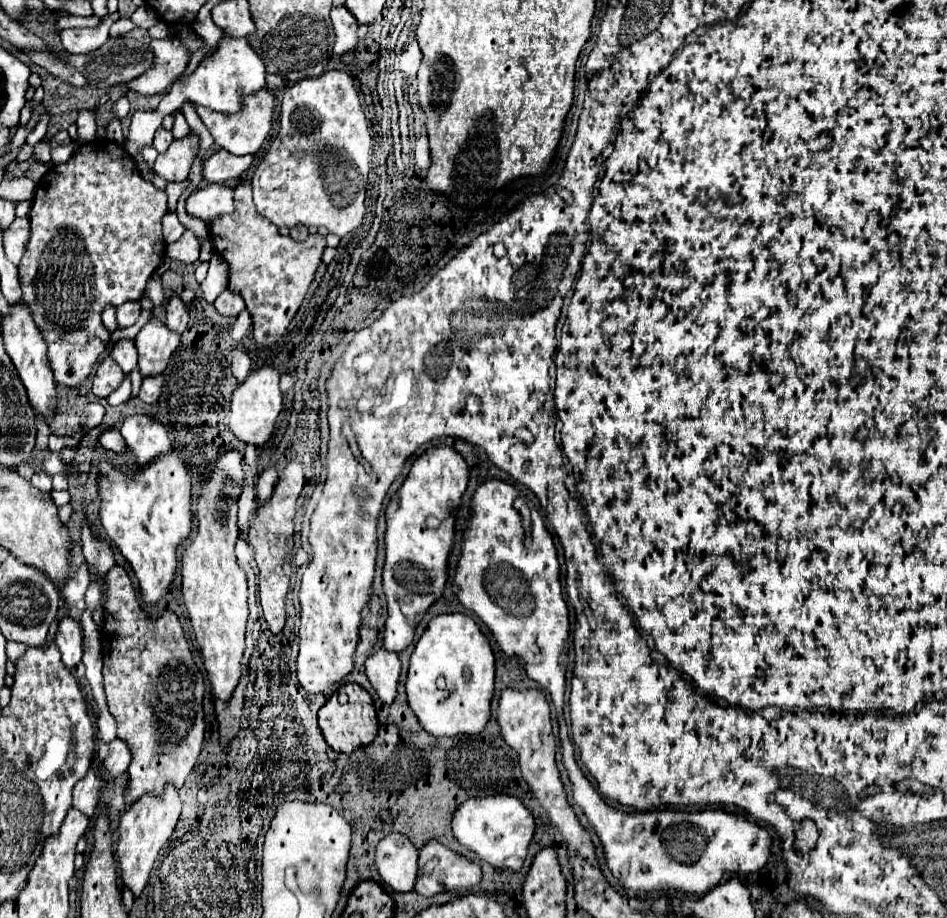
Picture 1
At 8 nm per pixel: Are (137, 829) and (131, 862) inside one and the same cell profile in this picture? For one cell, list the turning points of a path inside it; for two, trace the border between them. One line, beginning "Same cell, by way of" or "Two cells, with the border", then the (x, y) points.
Same cell, by way of (134, 846)

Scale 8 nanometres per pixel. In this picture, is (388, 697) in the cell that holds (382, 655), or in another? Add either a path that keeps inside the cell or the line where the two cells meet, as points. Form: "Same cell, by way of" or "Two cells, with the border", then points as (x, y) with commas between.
Same cell, by way of (382, 676)

